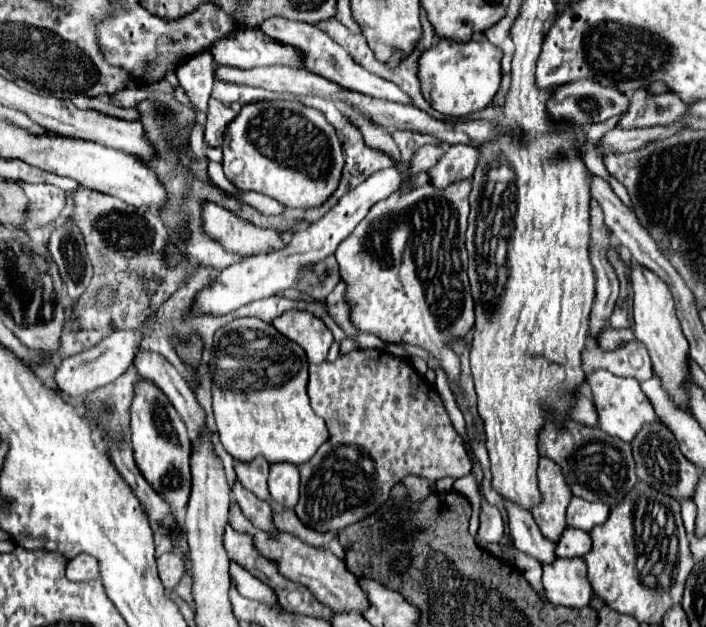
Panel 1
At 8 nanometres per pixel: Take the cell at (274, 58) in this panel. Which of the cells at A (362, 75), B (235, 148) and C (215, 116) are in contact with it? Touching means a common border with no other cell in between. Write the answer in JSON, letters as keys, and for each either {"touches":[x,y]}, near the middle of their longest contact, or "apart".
{"A":{"touches":[284,43]},"B":"apart","C":"apart"}

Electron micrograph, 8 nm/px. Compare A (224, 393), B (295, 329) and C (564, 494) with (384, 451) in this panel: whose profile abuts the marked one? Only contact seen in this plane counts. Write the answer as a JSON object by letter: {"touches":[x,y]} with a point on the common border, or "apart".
{"A":{"touches":[317,415]},"B":{"touches":[317,363]},"C":"apart"}

